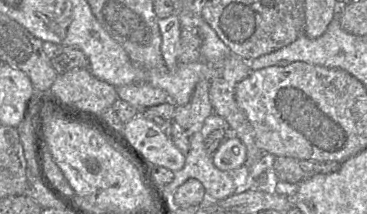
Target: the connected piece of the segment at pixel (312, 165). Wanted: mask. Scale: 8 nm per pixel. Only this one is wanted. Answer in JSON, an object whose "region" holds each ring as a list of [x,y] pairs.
{"region":[[[279,156],[273,159],[274,180],[279,179],[291,184],[300,184],[305,179],[319,173],[331,173],[340,167],[335,161],[299,160]]]}

